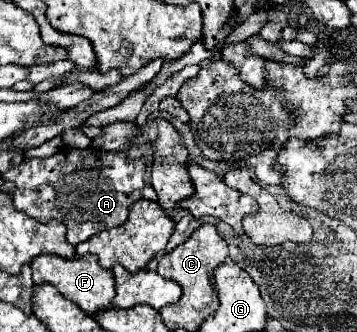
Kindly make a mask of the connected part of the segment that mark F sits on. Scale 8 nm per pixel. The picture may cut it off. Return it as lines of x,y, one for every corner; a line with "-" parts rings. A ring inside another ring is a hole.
44,254
32,260
32,272
34,272
34,284
52,284
62,296
78,304
86,314
94,316
100,310
108,310
110,302
114,298
114,276
112,270
104,270
98,264
98,258
94,254
76,256
72,260
58,258
52,254

